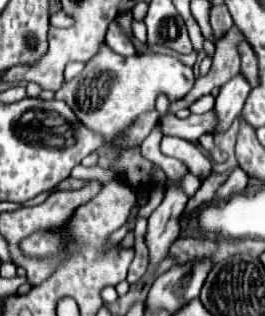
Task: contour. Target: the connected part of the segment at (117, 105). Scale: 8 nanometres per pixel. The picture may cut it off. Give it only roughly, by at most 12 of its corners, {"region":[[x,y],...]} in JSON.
{"region":[[106,43],[56,99],[112,141],[192,69]]}

